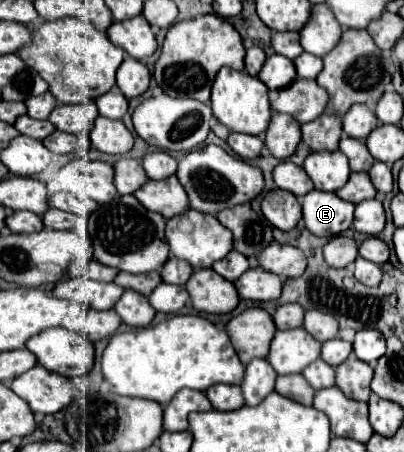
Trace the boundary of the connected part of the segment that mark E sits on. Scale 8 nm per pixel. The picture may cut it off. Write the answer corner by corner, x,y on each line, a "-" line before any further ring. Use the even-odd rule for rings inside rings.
314,189
304,195
302,213
304,227
312,231
312,235
334,237
352,225
354,205
340,199
336,193

